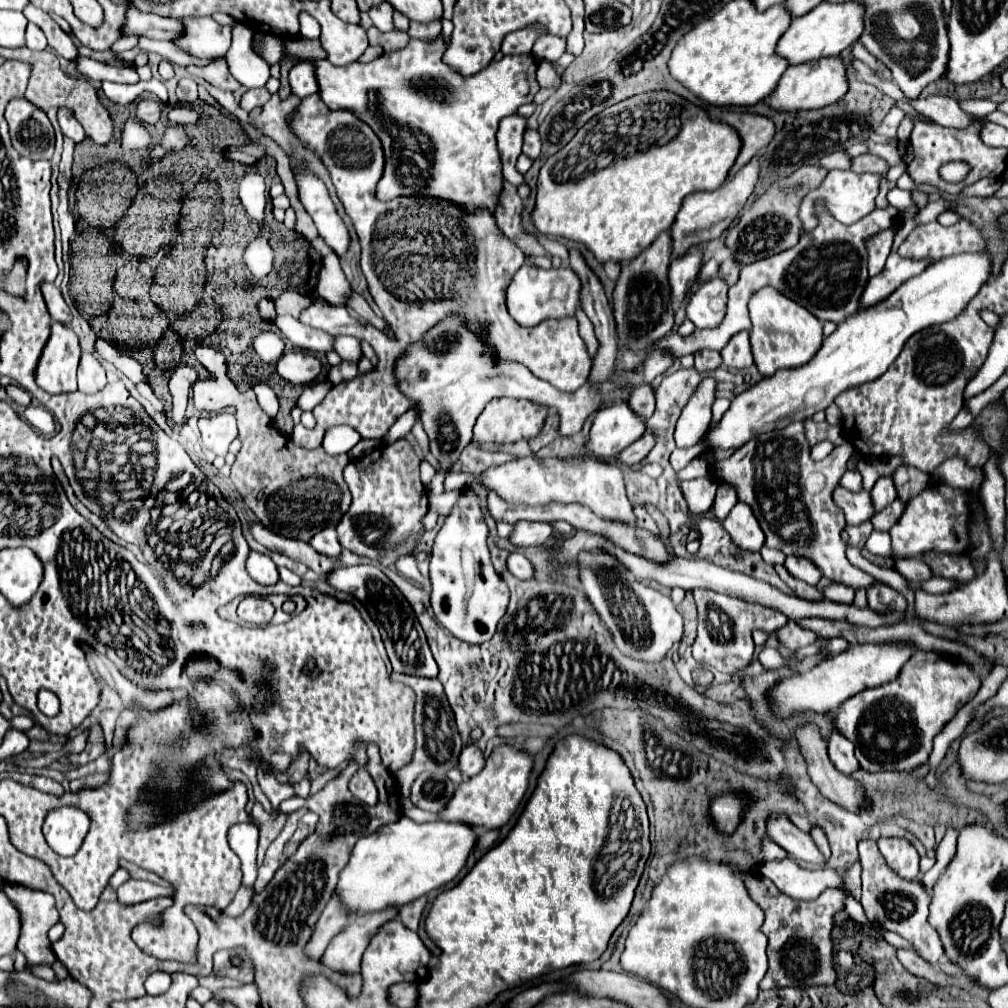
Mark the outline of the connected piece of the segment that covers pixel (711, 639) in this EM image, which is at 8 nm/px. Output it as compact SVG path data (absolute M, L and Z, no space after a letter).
M697 588L693 596L697 602L697 610L699 610L699 634L693 642L693 656L699 664L711 666L725 674L735 674L739 670L745 670L751 664L753 652L755 652L752 638L755 629L776 631L788 622L787 616L778 610L735 600L713 590Z

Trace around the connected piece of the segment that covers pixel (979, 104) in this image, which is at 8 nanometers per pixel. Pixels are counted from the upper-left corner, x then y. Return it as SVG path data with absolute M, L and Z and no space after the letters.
M969 100L969 102L961 102L961 108L969 114L975 114L975 116L987 116L991 112L995 112L999 106L999 102L993 102L993 100Z

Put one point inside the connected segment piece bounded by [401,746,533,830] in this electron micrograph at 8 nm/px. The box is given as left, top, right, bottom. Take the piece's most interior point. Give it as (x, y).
(487, 800)

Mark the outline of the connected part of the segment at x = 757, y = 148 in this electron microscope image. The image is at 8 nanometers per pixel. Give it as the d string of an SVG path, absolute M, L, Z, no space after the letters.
M725 112L725 114L721 114L719 122L735 128L735 132L741 138L739 156L737 156L737 160L735 160L733 168L729 170L729 176L727 176L727 180L731 180L753 156L757 156L769 144L769 140L775 134L775 126L765 116L739 114L739 112Z

